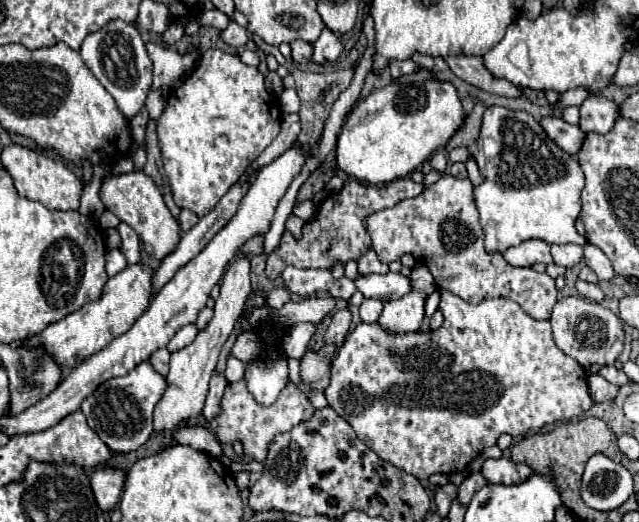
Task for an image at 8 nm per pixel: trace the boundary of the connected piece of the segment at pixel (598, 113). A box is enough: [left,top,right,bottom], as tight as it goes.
[581,95,619,133]

